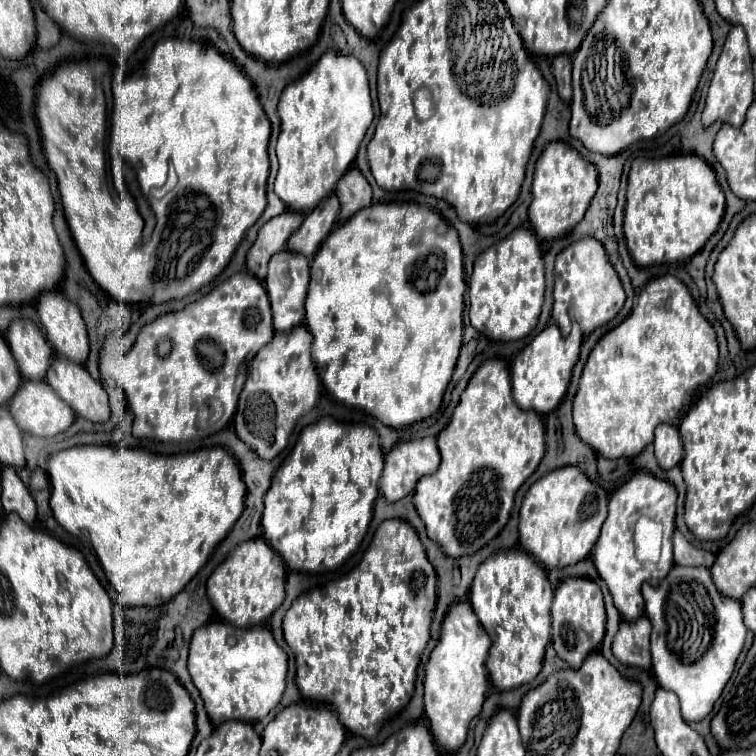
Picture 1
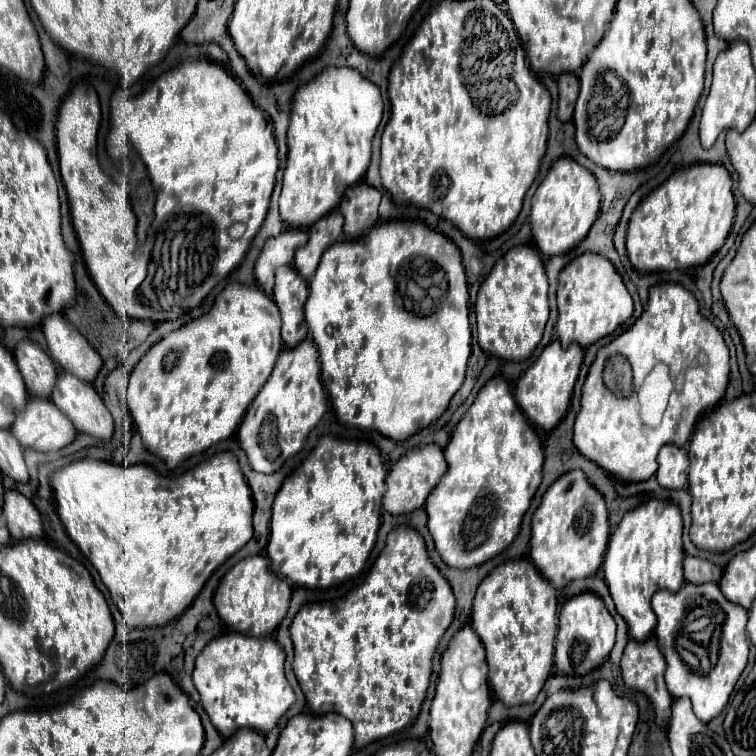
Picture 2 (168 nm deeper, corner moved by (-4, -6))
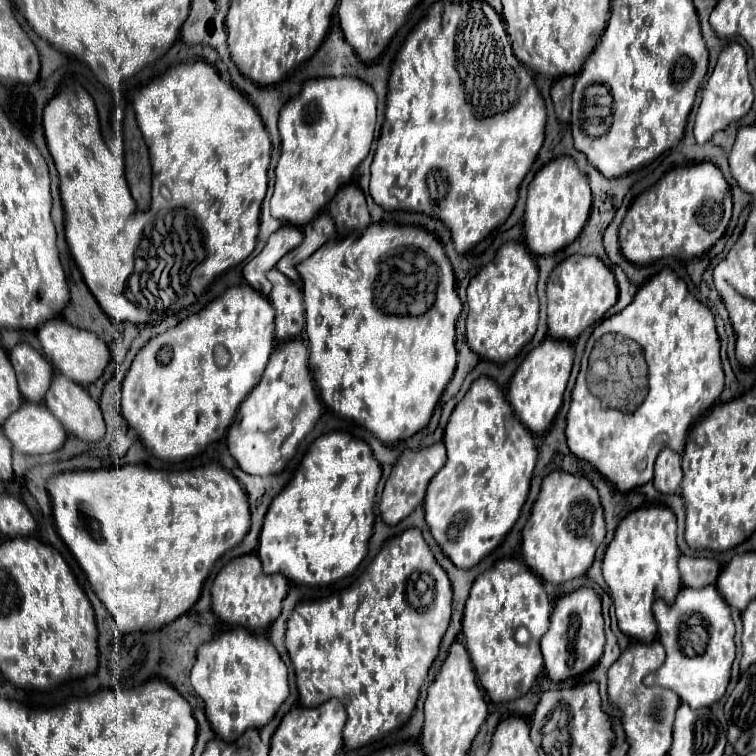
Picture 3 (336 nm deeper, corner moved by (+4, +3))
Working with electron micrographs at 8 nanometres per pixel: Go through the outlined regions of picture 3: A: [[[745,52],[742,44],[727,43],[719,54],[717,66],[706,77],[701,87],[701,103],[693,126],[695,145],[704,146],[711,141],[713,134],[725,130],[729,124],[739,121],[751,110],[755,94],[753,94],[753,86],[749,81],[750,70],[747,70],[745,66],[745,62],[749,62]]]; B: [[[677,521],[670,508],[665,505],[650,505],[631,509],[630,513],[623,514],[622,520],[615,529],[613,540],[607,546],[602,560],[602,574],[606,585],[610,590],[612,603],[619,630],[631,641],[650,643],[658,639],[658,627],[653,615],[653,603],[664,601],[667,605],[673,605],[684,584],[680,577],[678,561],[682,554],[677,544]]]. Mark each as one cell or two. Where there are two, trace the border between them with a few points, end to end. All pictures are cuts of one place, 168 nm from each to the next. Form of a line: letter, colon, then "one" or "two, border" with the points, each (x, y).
A: one
B: one

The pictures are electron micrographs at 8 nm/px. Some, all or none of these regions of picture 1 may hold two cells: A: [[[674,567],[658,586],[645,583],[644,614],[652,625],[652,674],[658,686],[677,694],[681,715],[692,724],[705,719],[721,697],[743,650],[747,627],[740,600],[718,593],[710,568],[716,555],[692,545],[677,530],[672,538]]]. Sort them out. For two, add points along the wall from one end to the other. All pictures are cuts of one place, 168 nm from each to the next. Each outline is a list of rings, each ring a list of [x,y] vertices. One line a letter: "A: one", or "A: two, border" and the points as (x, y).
A: two, border (674, 564), (686, 566), (699, 565), (706, 566), (709, 569)

